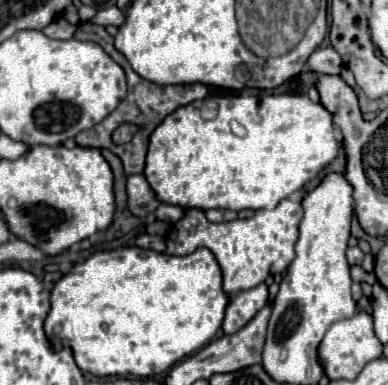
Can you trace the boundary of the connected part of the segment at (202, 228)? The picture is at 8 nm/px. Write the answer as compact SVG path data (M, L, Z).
M284 199L276 209L260 209L256 211L250 219L234 219L234 221L226 221L226 223L210 223L204 217L202 209L184 209L184 217L178 219L170 231L170 235L166 237L166 253L170 255L188 255L198 247L206 247L210 249L224 273L224 291L234 297L238 291L244 289L252 289L258 283L266 281L268 275L276 275L282 273L294 259L294 243L298 239L298 225L302 221L302 205L290 199Z

